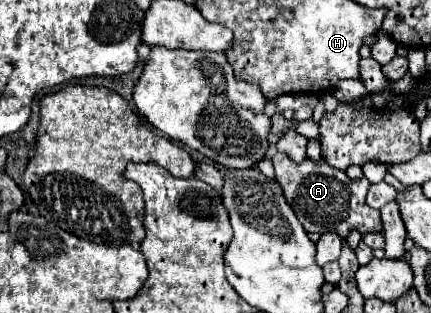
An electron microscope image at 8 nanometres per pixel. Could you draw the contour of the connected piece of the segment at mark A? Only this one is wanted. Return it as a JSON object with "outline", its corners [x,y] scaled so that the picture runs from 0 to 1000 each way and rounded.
{"outline":[[[650,482],[631,502],[631,521],[640,540],[640,578],[650,585],[664,642],[715,744],[780,738],[789,757],[803,757],[817,732],[831,732],[835,744],[886,738],[882,674],[849,655],[849,617],[858,597],[854,572],[812,572],[798,546],[766,534],[747,508],[710,508],[710,521],[682,521]]]}

